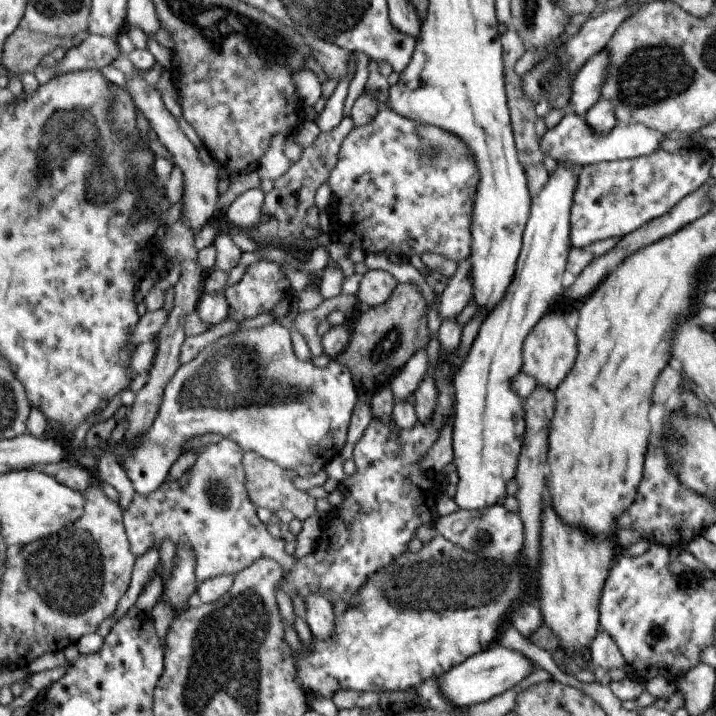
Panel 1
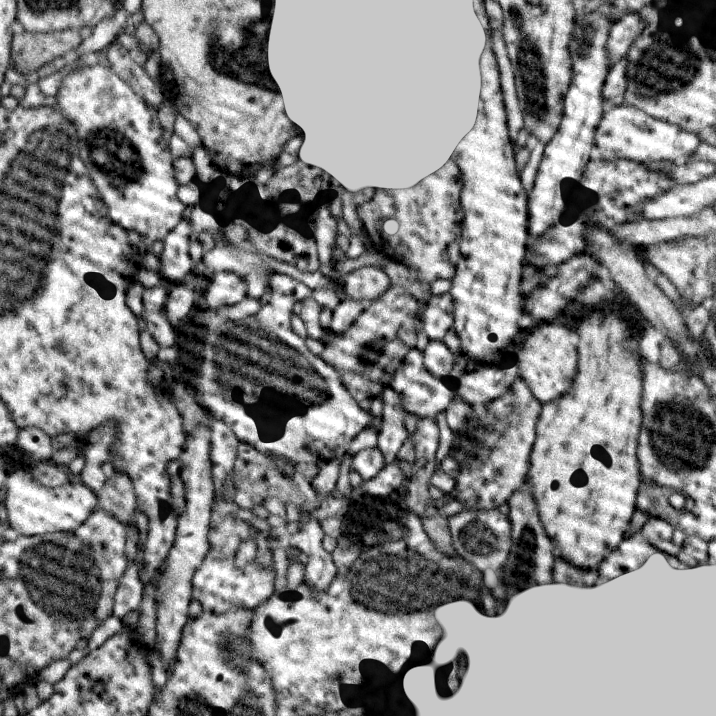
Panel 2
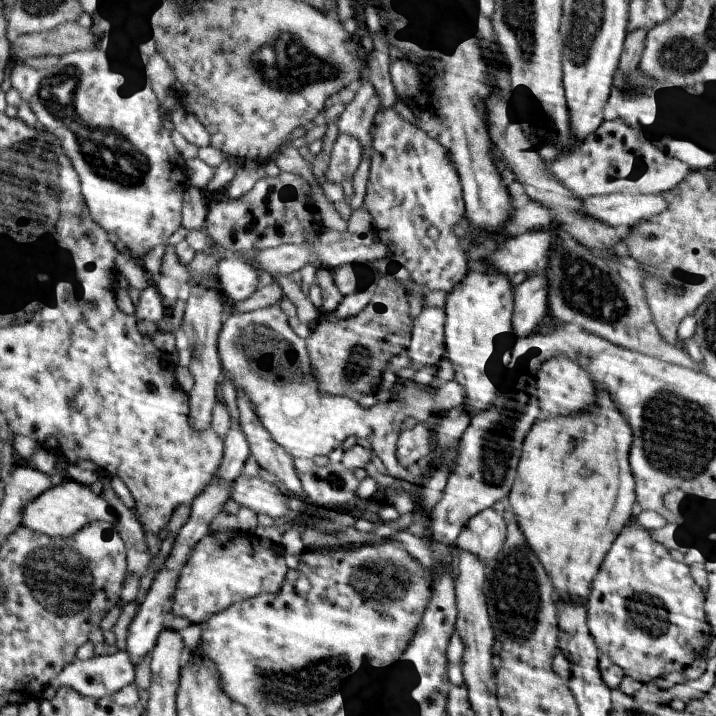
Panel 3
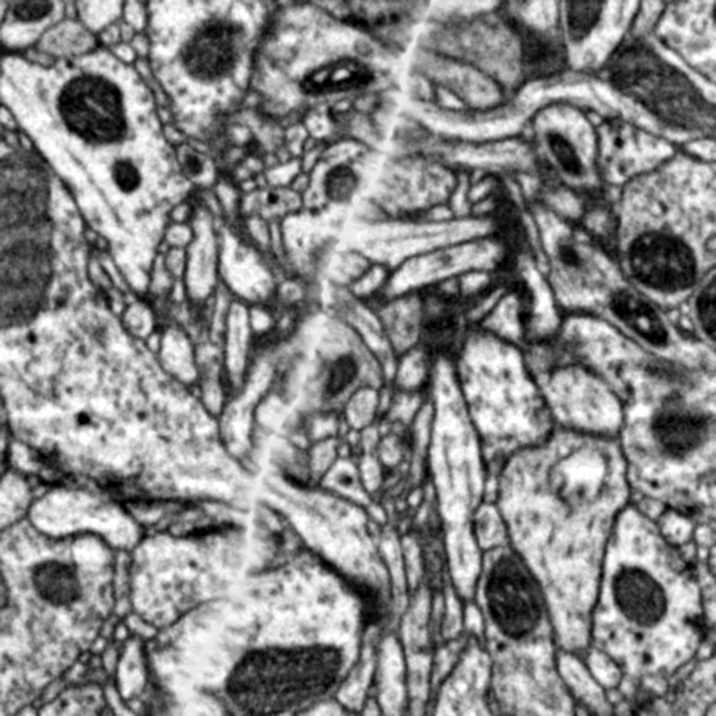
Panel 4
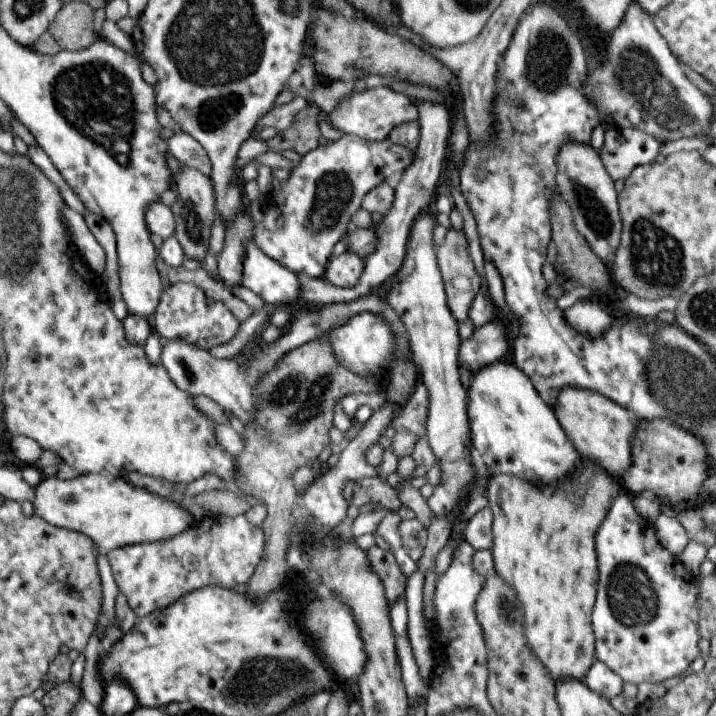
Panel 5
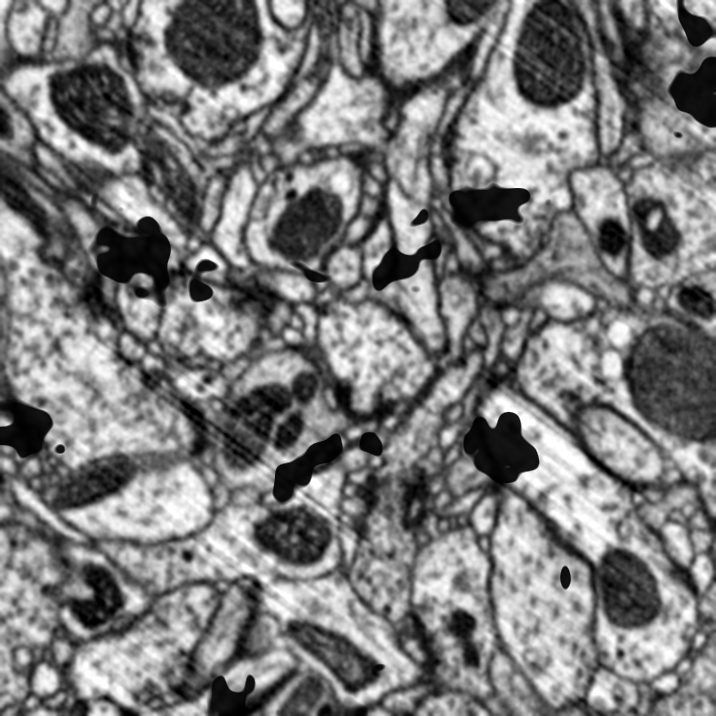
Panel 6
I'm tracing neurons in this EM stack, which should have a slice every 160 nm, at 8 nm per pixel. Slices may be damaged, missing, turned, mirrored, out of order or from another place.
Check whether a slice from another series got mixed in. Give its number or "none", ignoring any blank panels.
none

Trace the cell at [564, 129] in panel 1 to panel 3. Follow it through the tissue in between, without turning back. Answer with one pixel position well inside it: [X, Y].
[683, 150]

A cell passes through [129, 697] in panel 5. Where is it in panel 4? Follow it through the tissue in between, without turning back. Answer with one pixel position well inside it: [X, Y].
[131, 677]

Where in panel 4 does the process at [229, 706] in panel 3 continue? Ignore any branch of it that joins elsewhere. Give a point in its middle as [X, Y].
[203, 713]

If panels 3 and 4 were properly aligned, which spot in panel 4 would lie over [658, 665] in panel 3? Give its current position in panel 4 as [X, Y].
[660, 658]

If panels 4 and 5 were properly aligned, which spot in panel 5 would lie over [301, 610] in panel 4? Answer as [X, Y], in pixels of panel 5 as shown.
[299, 617]

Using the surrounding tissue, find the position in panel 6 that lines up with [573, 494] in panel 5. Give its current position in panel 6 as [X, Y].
[573, 494]

